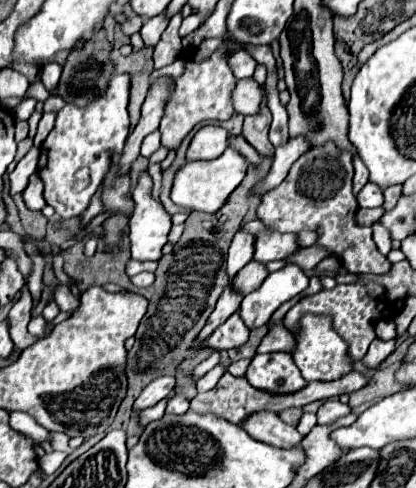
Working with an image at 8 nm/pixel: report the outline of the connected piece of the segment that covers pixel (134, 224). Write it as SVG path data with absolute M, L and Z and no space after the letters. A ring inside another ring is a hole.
M147 170L139 174L137 188L133 190L135 210L131 216L131 258L133 260L159 260L161 248L167 242L171 230L171 216L165 212L163 204L151 196L153 180Z

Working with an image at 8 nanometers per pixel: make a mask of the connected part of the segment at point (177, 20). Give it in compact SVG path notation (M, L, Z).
M177 12L177 14L171 18L171 22L169 22L167 30L163 32L161 40L157 42L155 54L153 54L155 68L167 66L167 64L171 64L171 62L179 56L179 52L181 52L181 36L179 36L179 26L181 26L181 22L183 22L183 16L181 16L181 12Z

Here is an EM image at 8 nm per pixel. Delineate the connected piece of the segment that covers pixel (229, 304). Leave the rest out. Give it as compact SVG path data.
M229 286L225 288L225 292L221 294L221 298L219 298L219 302L217 302L217 306L215 306L215 310L211 312L211 316L209 316L209 320L207 320L207 324L205 324L205 328L201 330L201 342L203 340L207 340L211 334L213 334L213 330L215 328L219 328L233 312L237 312L239 310L239 304L241 304L241 300L243 300L243 296L241 294L237 294L237 292L233 292Z

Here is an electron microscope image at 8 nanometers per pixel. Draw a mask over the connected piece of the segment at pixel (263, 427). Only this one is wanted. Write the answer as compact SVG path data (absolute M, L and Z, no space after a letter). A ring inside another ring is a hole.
M257 412L249 416L249 420L241 424L241 428L251 438L257 438L259 442L265 442L277 448L291 448L301 442L301 434L297 432L297 428L285 424L275 412Z

